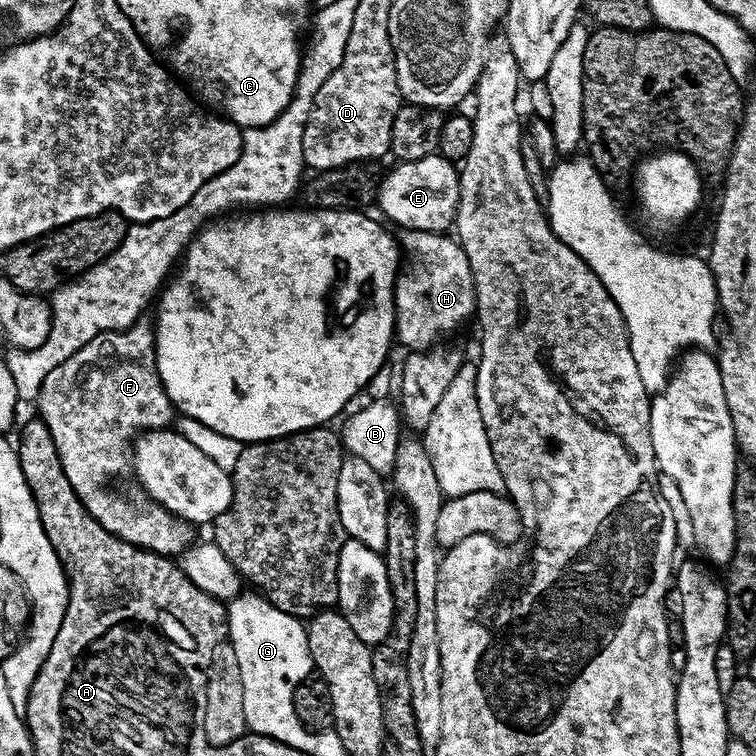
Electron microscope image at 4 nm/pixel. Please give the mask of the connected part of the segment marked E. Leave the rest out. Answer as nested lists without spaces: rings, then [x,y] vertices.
[[[439,154],[418,158],[416,161],[400,162],[383,173],[378,184],[380,208],[385,221],[401,224],[401,229],[447,233],[456,223],[458,210],[460,173],[453,161]]]

